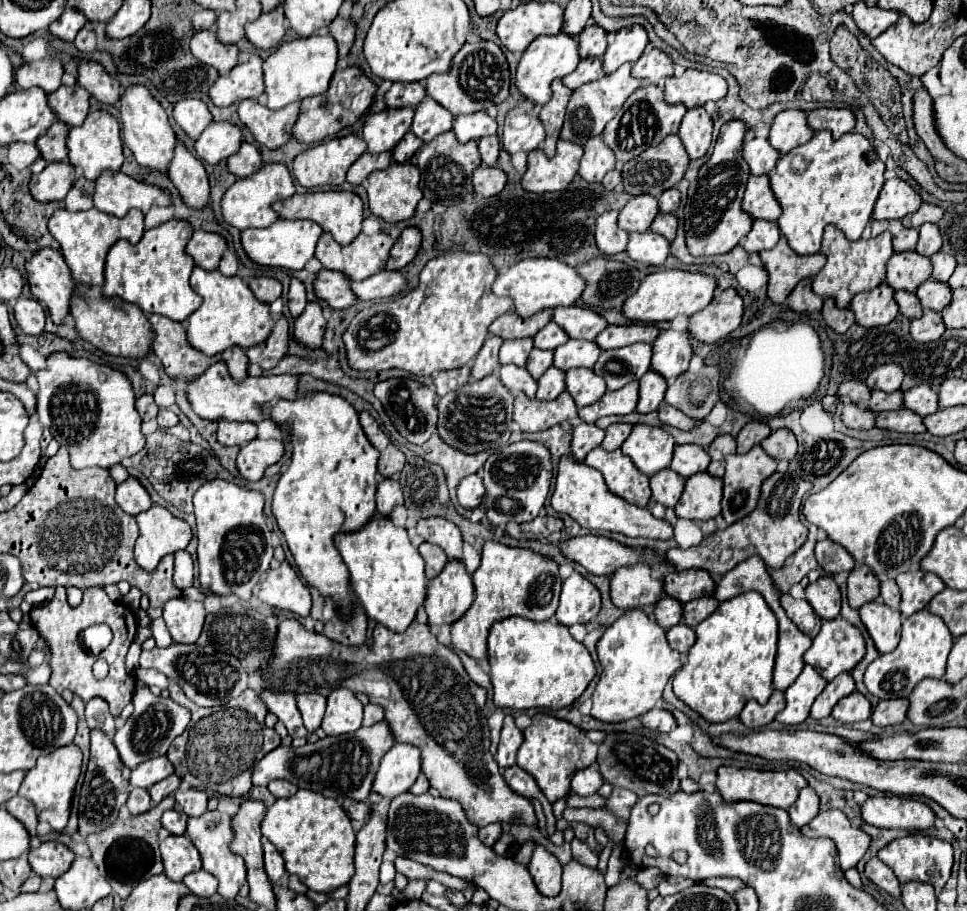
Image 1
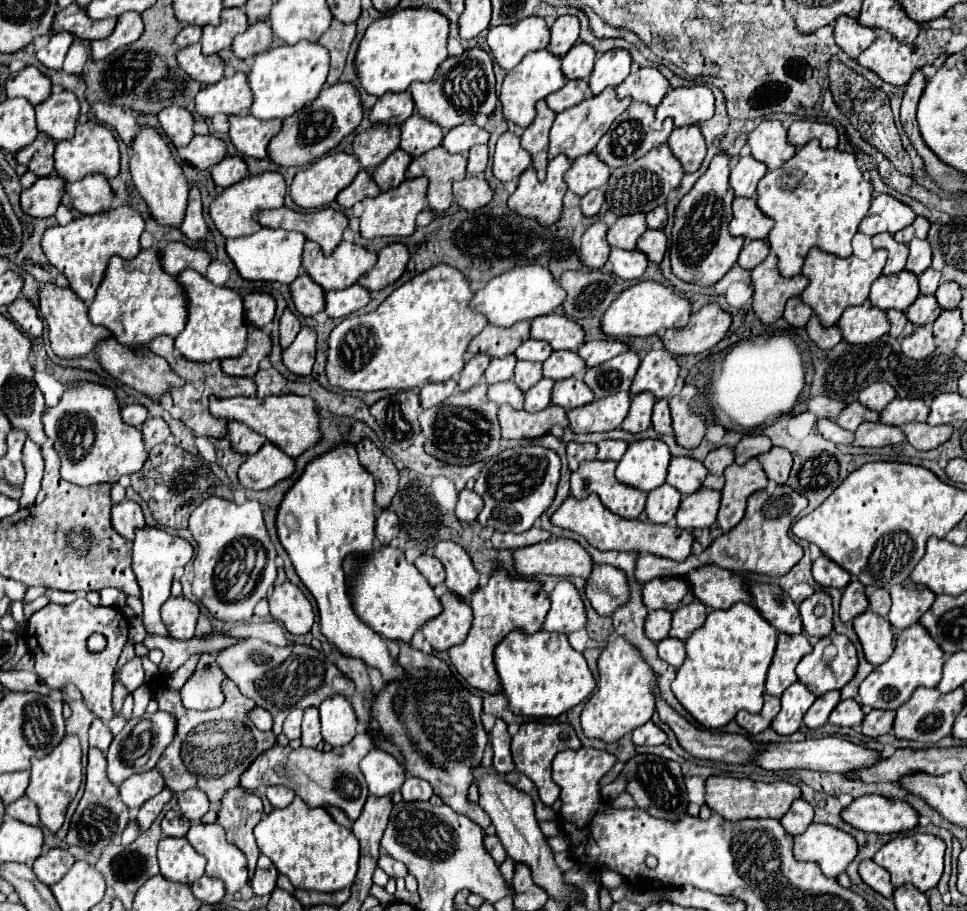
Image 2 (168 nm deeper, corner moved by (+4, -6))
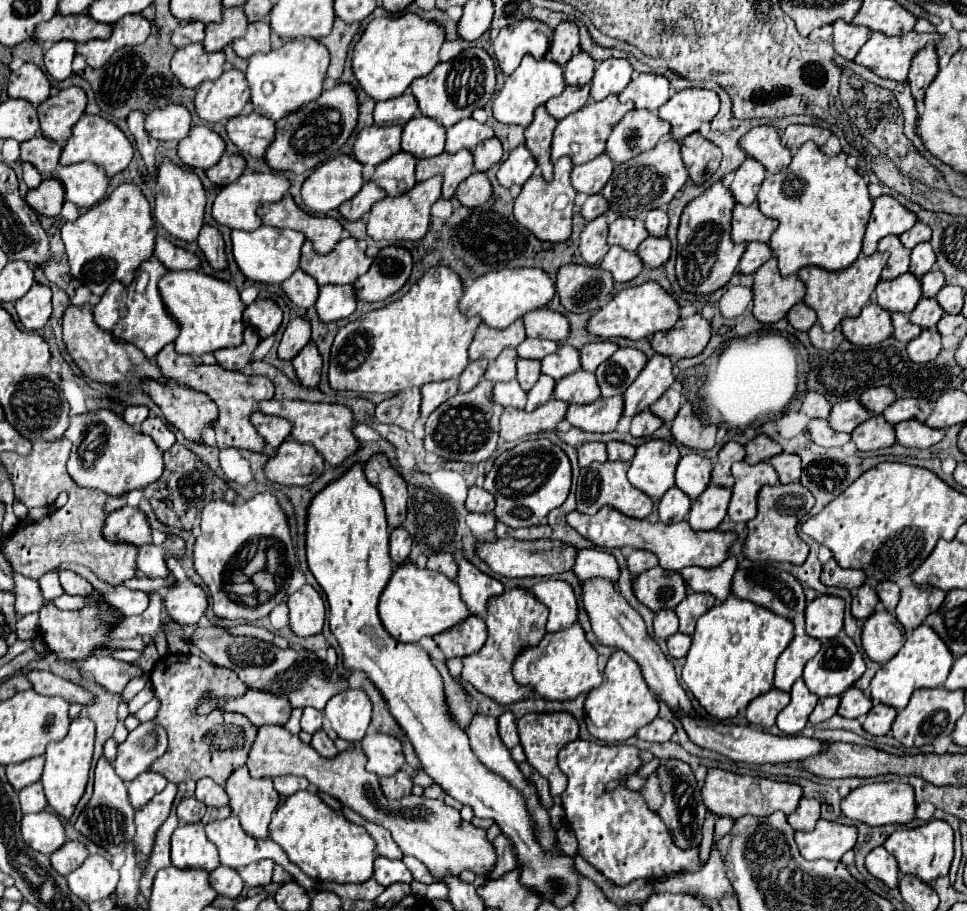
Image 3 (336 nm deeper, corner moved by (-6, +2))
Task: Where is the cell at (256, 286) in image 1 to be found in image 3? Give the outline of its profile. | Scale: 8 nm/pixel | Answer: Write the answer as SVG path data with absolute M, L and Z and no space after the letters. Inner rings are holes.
M256 300L244 310L244 318L260 338L274 334L282 324L282 310L274 300Z

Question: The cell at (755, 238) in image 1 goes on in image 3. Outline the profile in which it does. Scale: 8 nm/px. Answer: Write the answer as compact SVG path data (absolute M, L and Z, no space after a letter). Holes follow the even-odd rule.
M760 242L748 244L748 248L740 260L740 272L754 274L756 268L760 268L770 256L772 256L772 248L768 244L760 244Z

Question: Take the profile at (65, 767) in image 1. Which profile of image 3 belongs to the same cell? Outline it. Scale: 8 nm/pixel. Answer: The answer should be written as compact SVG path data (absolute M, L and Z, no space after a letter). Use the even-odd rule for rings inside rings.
M88 718L72 720L70 732L66 734L66 738L46 746L46 766L44 766L44 774L40 780L44 784L48 804L62 818L72 816L78 800L84 794L84 788L88 782L88 770L92 762L92 750L94 750L94 722Z

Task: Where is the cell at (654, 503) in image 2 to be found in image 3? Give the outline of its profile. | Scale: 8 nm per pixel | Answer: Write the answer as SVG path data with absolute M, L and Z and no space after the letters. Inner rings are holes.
M672 486L664 498L658 504L658 512L660 512L660 520L662 522L680 522L686 518L688 510L690 510L690 498L676 486Z

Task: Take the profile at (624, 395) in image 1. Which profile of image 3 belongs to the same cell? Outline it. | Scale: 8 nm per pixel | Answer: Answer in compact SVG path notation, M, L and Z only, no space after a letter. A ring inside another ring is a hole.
M598 398L590 404L570 404L566 420L586 432L612 432L624 414L624 398Z

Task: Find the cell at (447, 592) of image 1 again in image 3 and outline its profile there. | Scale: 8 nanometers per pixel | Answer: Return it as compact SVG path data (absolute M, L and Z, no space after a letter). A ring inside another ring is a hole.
M470 614L466 620L456 624L454 628L436 634L434 642L440 646L440 650L446 654L446 658L452 656L468 656L472 652L478 652L486 642L486 624L480 616Z

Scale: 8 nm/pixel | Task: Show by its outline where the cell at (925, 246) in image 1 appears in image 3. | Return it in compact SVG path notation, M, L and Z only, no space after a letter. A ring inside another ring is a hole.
M922 242L916 248L912 248L912 256L910 256L910 272L918 278L922 278L926 272L932 270L936 262L936 252L932 248L930 242Z

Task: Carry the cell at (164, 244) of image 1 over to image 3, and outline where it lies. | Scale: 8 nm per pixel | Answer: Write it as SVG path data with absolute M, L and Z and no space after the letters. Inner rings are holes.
M150 258L140 264L140 268L134 272L134 280L128 286L124 286L122 282L112 282L100 302L94 306L94 320L102 330L126 342L132 342L148 358L156 356L168 342L174 342L176 334L180 332L180 324L168 314L158 290L158 280L166 272L168 270L160 260Z

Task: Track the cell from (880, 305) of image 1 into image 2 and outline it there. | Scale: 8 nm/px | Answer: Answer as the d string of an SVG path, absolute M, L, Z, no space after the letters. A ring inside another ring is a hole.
M866 300L860 306L846 308L838 320L838 328L848 344L870 344L888 332L890 322L880 308L874 308Z

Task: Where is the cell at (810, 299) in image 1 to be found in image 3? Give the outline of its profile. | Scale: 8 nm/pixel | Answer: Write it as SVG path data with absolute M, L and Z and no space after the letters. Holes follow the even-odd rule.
M798 302L790 312L788 312L788 322L796 328L796 330L810 330L812 324L816 322L816 312L806 306L804 302Z

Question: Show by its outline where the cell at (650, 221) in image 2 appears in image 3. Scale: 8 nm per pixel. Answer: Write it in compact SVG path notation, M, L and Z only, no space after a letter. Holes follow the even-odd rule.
M660 208L652 210L652 212L646 214L644 224L646 224L646 228L652 236L664 236L666 228L668 228L668 212L664 212Z

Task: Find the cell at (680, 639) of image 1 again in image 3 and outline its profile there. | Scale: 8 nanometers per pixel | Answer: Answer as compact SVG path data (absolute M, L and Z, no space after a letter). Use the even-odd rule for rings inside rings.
M676 632L674 636L668 638L668 652L672 658L684 658L690 650L690 636Z

